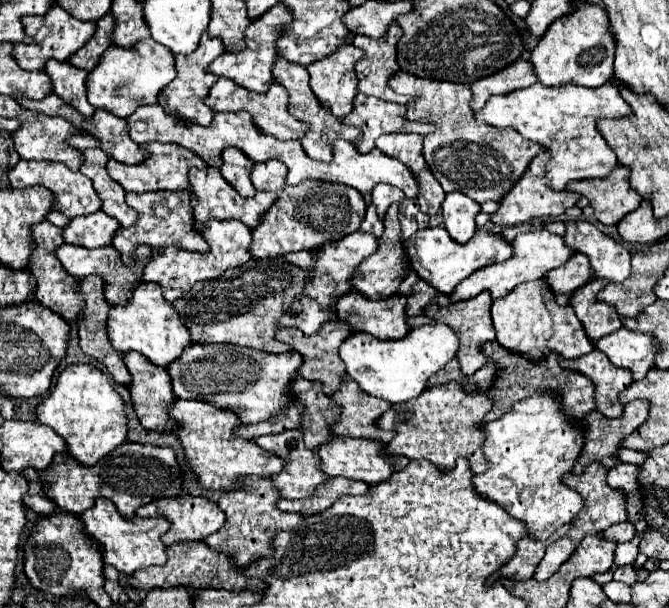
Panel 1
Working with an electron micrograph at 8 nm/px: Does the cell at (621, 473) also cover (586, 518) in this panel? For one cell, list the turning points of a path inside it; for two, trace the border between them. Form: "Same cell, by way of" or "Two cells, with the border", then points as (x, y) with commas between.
Two cells, with the border (607, 469), (606, 482), (608, 483), (608, 486), (616, 490), (621, 490), (625, 494), (627, 504), (627, 519)

